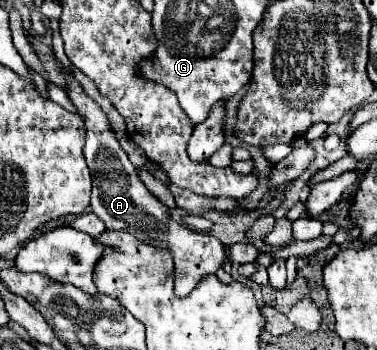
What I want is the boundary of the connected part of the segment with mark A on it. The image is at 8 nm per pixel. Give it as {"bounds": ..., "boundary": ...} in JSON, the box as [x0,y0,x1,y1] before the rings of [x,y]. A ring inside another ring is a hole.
{"bounds":[65,69,227,297],"boundary":[[[65,69],[65,79],[69,83],[67,95],[71,97],[71,101],[75,103],[75,107],[79,109],[87,125],[85,159],[93,177],[93,193],[91,193],[93,213],[99,219],[103,219],[107,229],[111,231],[129,231],[131,235],[137,235],[137,239],[145,243],[153,243],[153,247],[169,249],[175,261],[175,295],[177,297],[189,295],[199,281],[203,281],[207,275],[217,273],[217,269],[221,269],[227,263],[225,245],[211,235],[193,233],[191,229],[171,219],[169,209],[141,183],[135,167],[131,165],[127,153],[121,149],[101,107],[83,93],[81,85],[75,81],[69,69]]]}

